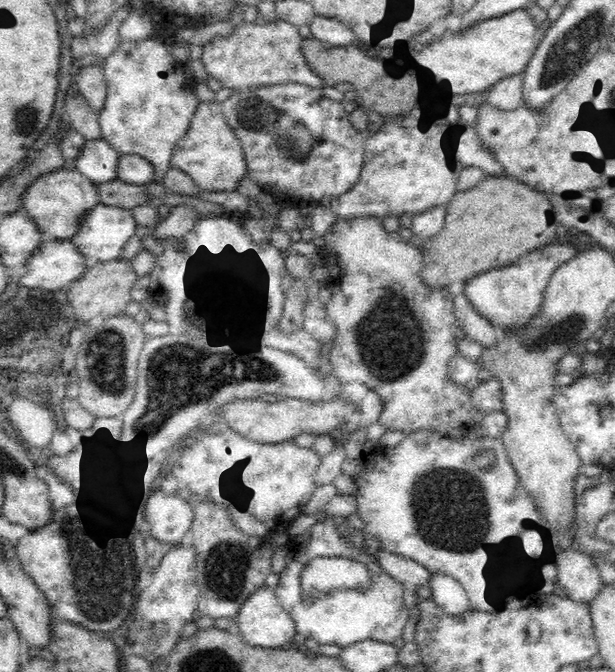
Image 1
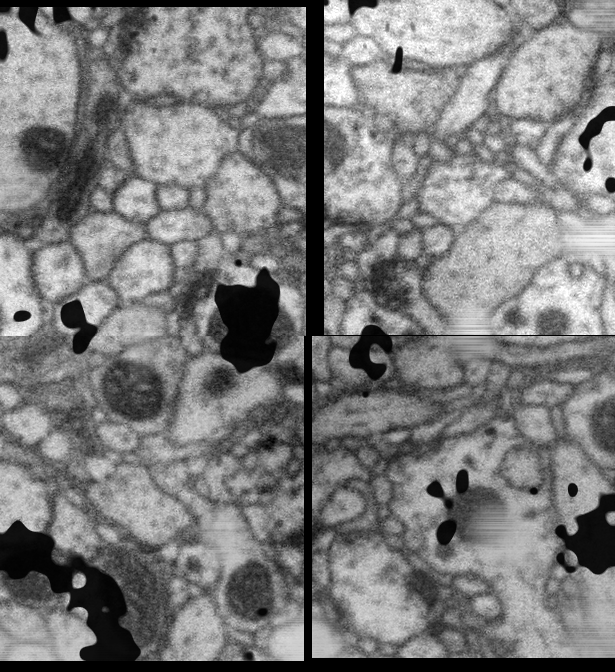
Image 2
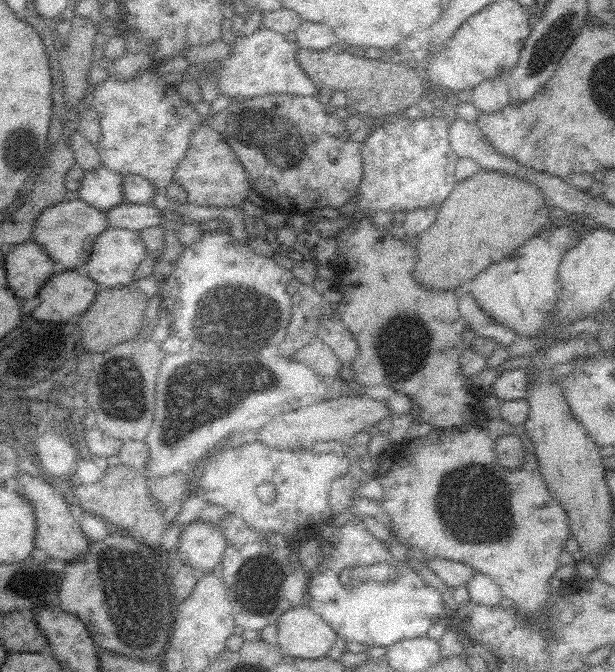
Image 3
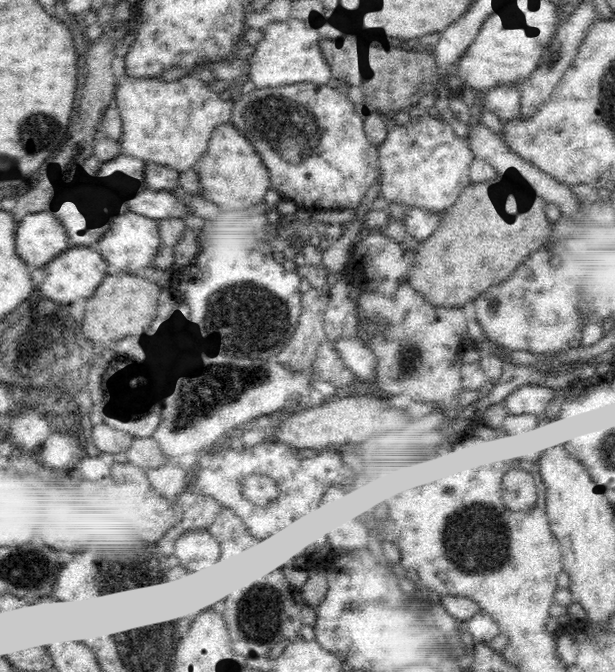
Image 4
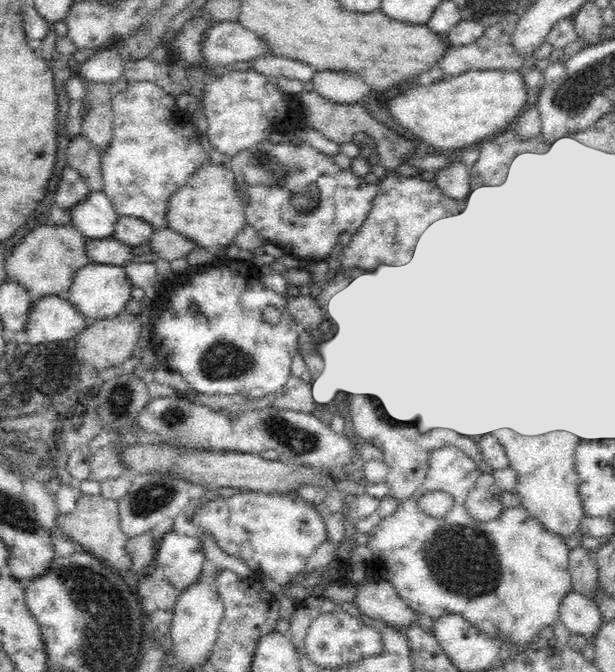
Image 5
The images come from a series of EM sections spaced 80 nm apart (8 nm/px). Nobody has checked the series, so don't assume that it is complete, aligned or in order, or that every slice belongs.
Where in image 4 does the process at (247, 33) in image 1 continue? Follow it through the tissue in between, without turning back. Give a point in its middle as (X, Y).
(290, 53)

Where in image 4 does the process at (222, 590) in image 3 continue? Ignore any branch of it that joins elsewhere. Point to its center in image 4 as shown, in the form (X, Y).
(202, 659)

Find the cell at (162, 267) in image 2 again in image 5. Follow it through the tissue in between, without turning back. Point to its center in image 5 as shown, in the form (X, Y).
(101, 291)

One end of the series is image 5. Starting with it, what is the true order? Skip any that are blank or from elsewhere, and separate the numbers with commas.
5, 1, 3, 4, 2

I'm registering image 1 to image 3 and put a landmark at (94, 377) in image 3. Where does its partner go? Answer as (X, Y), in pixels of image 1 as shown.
(82, 350)

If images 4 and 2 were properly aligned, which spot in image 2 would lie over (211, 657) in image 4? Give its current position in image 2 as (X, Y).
(202, 630)

